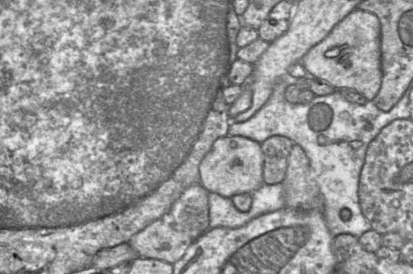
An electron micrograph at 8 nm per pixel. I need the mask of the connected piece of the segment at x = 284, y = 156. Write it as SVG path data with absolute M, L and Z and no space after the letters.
M280 135L271 136L260 144L265 184L277 184L284 180L288 157L293 145L292 140Z

